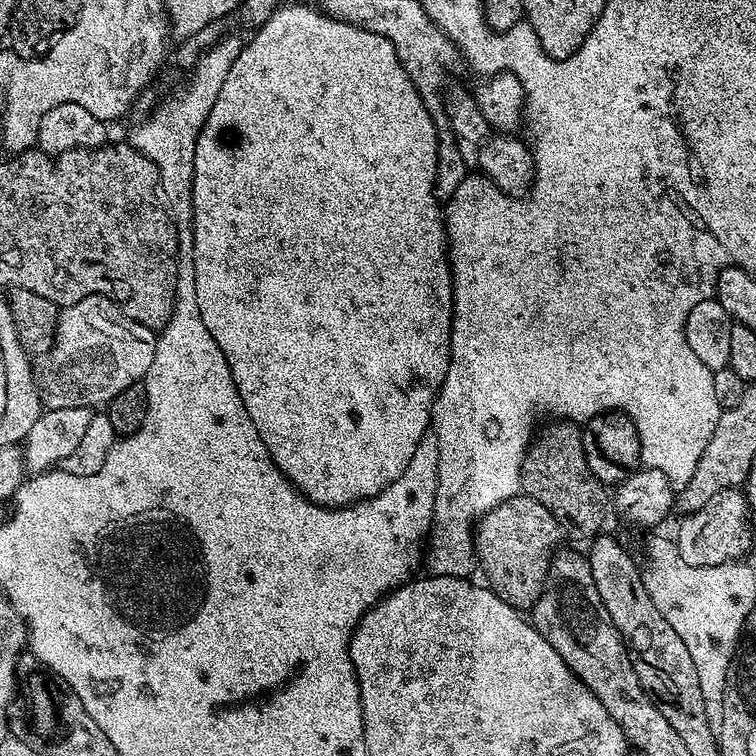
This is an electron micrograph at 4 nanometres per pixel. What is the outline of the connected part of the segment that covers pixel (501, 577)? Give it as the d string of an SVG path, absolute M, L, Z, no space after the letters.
M523 494L511 496L506 502L494 506L494 510L477 520L474 529L476 562L479 571L484 571L487 587L502 598L502 602L521 610L531 610L545 591L550 557L560 536L562 529L554 514L534 498Z

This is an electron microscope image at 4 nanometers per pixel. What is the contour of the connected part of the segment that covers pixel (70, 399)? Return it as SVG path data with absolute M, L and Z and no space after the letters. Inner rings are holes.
M87 296L82 302L67 305L56 321L56 337L48 355L43 357L36 376L36 387L40 389L40 403L45 409L50 408L91 408L106 406L122 390L141 383L144 375L150 370L150 362L154 362L157 333L153 329L142 326L142 322L134 322L126 318L108 296Z

